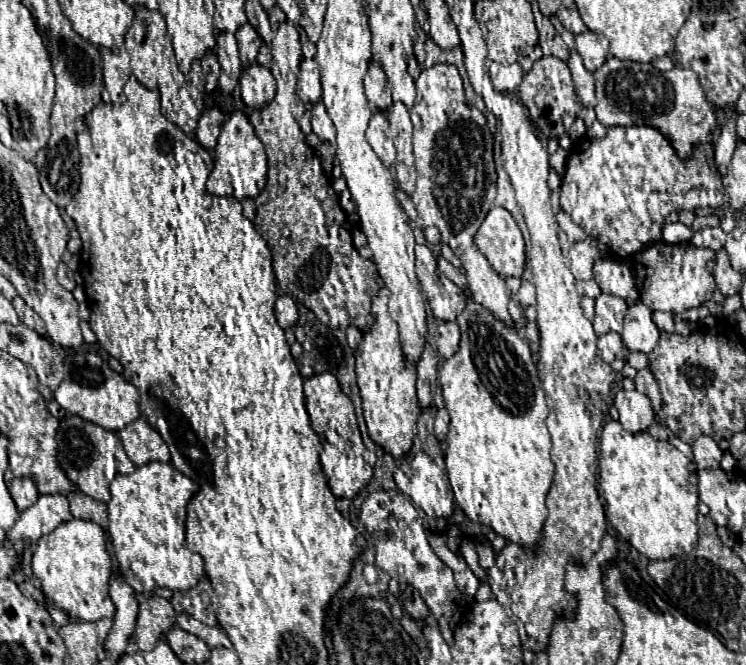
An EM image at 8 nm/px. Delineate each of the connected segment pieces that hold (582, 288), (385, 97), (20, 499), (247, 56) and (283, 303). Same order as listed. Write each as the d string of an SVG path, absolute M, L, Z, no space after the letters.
M594 280L578 282L578 284L576 284L576 288L578 288L580 296L588 296L588 298L598 298L598 296L602 294L602 292L600 292L600 288L598 288L598 284L596 284Z
M370 62L368 74L364 76L364 90L366 90L368 102L374 110L386 112L392 106L392 96L390 96L384 72L380 70L380 66L376 66L376 62Z
M14 478L10 482L8 490L10 490L10 496L12 496L18 512L30 508L38 500L38 490L36 490L36 486L34 486L34 482L30 478L24 478L24 480L22 478Z
M244 24L238 32L236 32L236 40L238 40L238 50L240 50L240 60L242 66L248 68L252 64L256 64L256 56L260 50L260 36L256 34L256 30L250 24Z
M282 295L276 300L276 318L284 330L292 328L298 322L298 308L296 308L296 301L292 297Z

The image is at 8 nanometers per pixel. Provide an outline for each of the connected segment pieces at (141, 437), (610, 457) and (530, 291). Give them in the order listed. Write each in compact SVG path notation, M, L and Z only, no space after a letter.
M138 418L136 422L128 424L118 434L134 466L144 466L148 462L170 462L166 442L144 418Z
M608 422L600 436L600 496L606 500L606 519L618 534L650 560L668 560L688 554L698 542L698 492L696 466L672 444L652 438L648 432L636 436L626 432L620 422Z
M524 280L522 286L520 286L520 290L518 290L518 294L516 294L516 298L518 298L518 302L520 302L522 308L526 308L526 306L534 306L534 304L536 304L534 284L532 284L530 280Z

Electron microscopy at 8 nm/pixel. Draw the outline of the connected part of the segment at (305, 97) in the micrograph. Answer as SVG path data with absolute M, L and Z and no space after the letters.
M302 60L298 74L298 96L306 104L320 100L322 88L320 88L320 68L316 60Z

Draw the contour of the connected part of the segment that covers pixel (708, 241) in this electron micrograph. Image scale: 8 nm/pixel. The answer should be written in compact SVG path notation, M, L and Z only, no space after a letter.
M720 226L716 228L702 228L698 232L694 232L692 236L692 244L694 246L702 246L702 248L710 248L710 250L720 250L726 242L726 234L722 232Z

